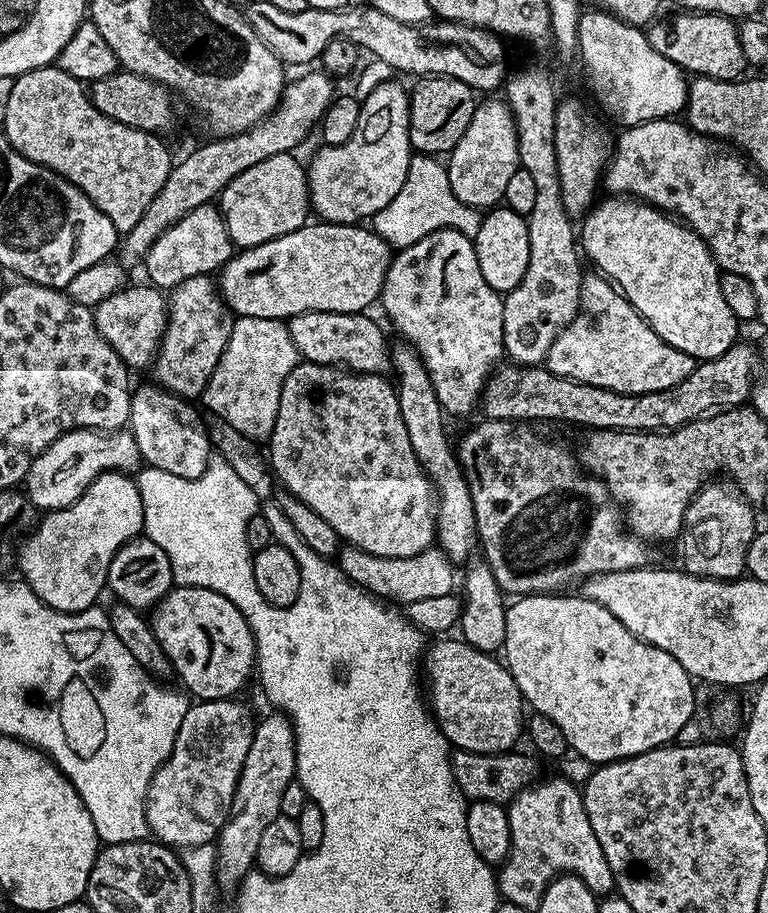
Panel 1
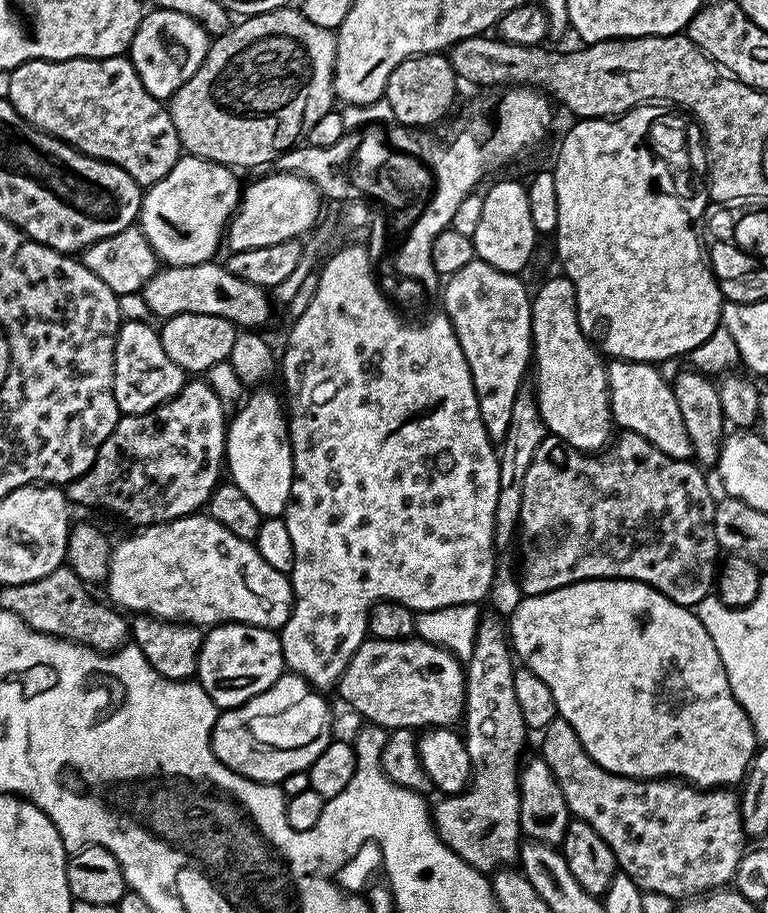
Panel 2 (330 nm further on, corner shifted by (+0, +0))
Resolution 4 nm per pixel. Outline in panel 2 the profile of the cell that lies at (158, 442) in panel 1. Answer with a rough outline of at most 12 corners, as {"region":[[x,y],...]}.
{"region":[[125,319],[114,346],[114,402],[146,414],[186,373],[159,331]]}

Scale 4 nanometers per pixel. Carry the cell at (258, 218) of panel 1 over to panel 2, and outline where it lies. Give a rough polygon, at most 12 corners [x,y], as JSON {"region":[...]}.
{"region":[[181,155],[147,185],[138,227],[157,261],[206,264],[242,183]]}

